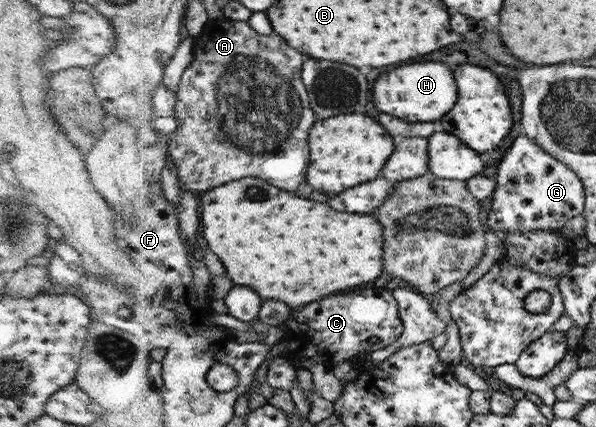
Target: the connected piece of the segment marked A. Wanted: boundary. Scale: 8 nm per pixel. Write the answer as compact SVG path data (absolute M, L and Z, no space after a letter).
M228 18L211 19L202 34L197 36L195 46L195 60L183 75L178 95L175 119L181 121L181 129L175 131L172 128L170 178L181 178L189 185L191 190L205 192L227 185L228 182L247 177L265 179L267 182L273 182L275 186L285 188L285 190L299 190L303 184L307 184L307 172L309 172L309 166L311 166L309 134L311 134L311 128L317 124L319 118L317 118L317 111L313 110L313 106L311 106L310 92L304 82L303 64L305 64L305 54L301 54L297 48L289 46L287 40L283 36L279 36L279 34L265 36L257 32L251 26L249 20L237 21Z

